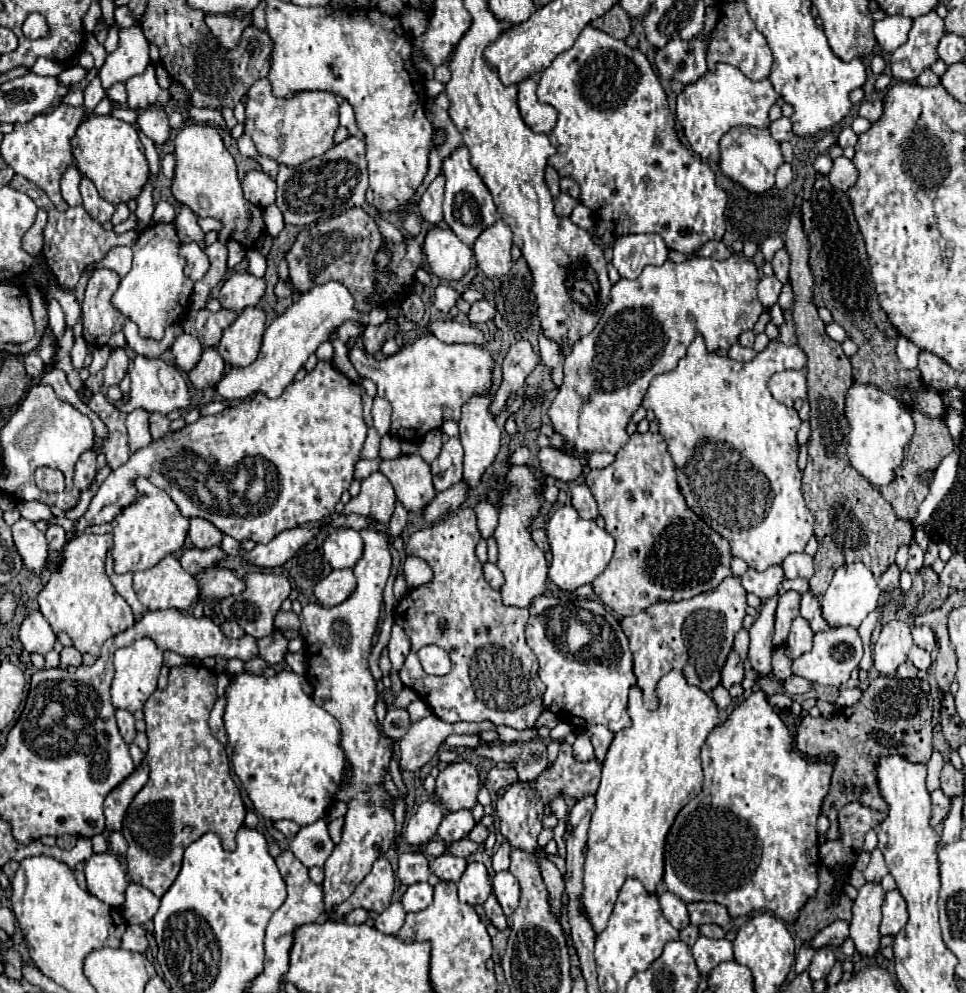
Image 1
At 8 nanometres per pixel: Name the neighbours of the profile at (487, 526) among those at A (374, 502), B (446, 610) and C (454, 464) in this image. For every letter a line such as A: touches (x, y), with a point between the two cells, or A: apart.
A: apart
B: touches (477, 521)
C: apart

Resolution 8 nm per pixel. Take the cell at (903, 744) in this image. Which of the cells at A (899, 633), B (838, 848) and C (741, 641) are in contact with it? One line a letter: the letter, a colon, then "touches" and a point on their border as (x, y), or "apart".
A: touches (887, 675)
B: touches (863, 805)
C: apart

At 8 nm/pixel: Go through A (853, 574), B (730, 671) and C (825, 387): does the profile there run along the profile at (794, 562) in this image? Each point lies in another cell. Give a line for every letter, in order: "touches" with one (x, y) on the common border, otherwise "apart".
A: apart
B: apart
C: touches (814, 568)

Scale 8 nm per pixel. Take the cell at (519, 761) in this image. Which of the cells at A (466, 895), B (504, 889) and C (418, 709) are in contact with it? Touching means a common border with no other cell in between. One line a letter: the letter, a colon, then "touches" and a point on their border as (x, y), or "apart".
A: apart
B: apart
C: apart

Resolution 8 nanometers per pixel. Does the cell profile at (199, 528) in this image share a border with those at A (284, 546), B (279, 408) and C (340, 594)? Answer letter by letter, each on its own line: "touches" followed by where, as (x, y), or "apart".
A: apart
B: touches (210, 522)
C: apart

